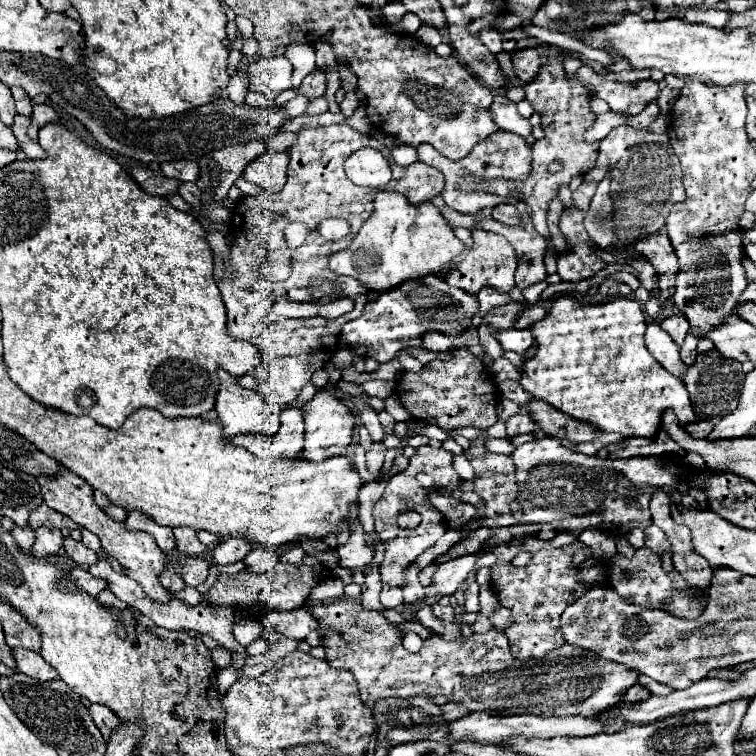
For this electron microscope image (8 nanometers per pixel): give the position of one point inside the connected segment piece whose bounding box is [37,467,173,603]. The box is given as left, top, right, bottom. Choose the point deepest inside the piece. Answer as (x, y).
(65, 492)

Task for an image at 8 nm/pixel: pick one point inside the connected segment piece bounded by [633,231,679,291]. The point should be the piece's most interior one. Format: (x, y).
(656, 247)

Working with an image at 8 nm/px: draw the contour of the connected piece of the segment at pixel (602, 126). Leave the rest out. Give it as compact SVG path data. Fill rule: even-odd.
M609 111L605 115L599 115L597 121L595 121L595 127L591 127L585 135L585 139L589 139L591 143L593 141L599 141L603 137L607 137L607 133L617 127L617 125L627 125L627 119L629 115L627 113L615 113L615 111Z

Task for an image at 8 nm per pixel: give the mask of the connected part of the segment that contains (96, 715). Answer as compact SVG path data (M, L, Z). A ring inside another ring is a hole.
M91 704L88 709L95 725L99 727L99 731L105 739L109 739L113 729L121 725L121 719L117 719L117 715L105 705Z

